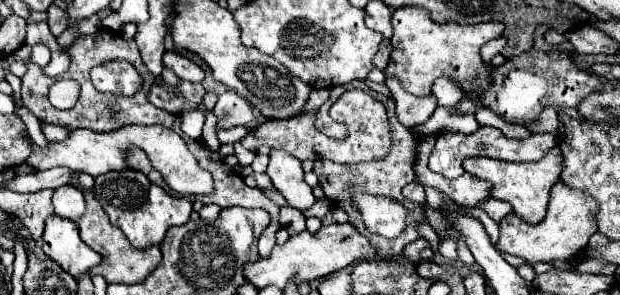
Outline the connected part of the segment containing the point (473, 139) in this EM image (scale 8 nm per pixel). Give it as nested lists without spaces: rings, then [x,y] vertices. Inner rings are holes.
[[[480,126],[472,134],[442,134],[442,136],[438,136],[438,140],[436,140],[436,144],[434,144],[432,152],[430,152],[428,168],[432,172],[438,172],[438,174],[446,176],[446,178],[458,178],[458,174],[464,172],[462,162],[466,158],[470,158],[470,156],[488,156],[488,158],[510,160],[510,162],[536,162],[554,146],[556,146],[556,136],[552,132],[532,134],[526,140],[510,140],[496,128]]]

